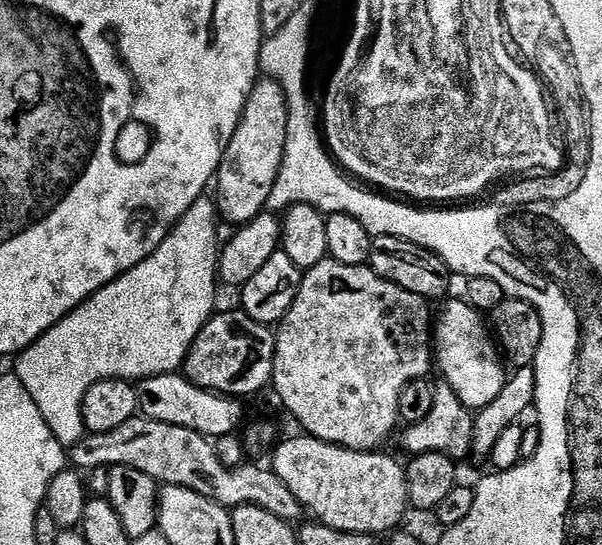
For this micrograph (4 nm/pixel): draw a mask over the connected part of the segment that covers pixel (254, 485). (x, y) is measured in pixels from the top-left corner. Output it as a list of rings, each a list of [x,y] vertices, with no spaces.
[[[135,418],[124,422],[124,426],[118,426],[116,430],[110,430],[108,434],[87,434],[79,444],[69,449],[68,460],[78,470],[132,466],[132,470],[148,474],[159,485],[171,484],[196,490],[204,494],[204,498],[215,500],[227,510],[245,504],[256,506],[260,510],[268,510],[268,514],[276,514],[276,518],[291,526],[297,525],[304,516],[300,498],[296,498],[296,494],[292,494],[292,490],[288,490],[288,486],[284,486],[281,478],[269,467],[257,468],[254,464],[243,462],[237,468],[226,468],[207,437],[184,430],[184,426],[168,426],[168,422]]]

